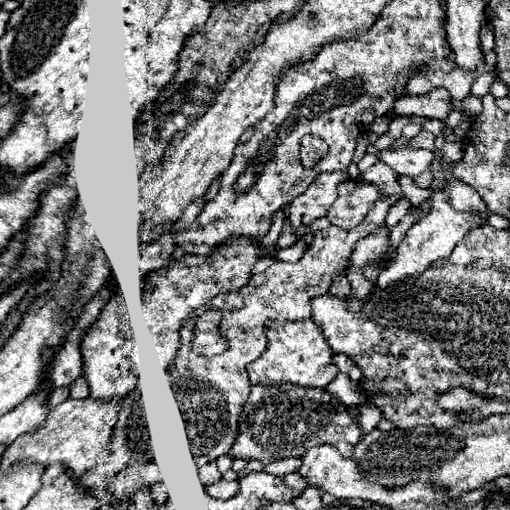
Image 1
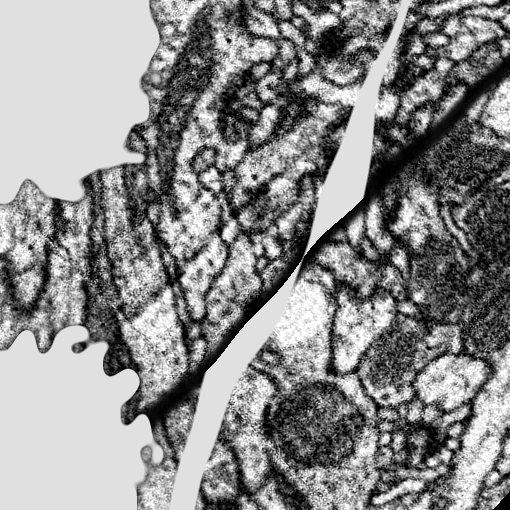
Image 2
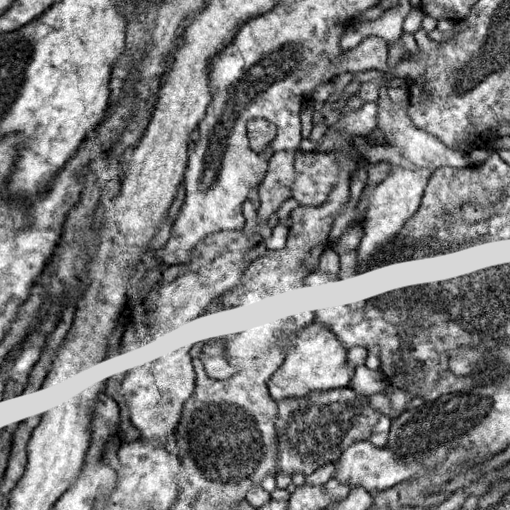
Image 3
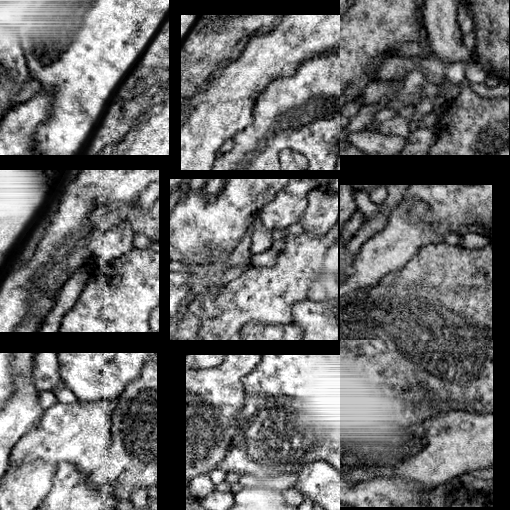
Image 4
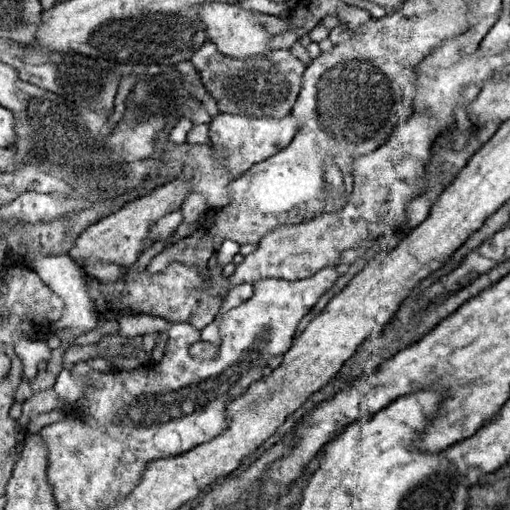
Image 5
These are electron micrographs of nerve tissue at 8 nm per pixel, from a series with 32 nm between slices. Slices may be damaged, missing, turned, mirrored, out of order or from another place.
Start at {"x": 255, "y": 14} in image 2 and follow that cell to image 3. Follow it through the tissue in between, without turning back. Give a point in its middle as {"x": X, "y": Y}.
{"x": 372, "y": 53}

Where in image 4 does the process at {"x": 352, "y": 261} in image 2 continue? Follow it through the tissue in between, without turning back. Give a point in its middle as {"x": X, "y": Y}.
{"x": 437, "y": 337}

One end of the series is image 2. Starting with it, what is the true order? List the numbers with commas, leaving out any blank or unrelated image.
2, 5, 3, 1, 4

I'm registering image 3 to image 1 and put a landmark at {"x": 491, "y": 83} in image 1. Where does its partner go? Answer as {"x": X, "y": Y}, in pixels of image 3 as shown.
{"x": 420, "y": 17}

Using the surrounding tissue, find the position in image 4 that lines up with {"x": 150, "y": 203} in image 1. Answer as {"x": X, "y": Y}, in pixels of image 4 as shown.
{"x": 102, "y": 189}

